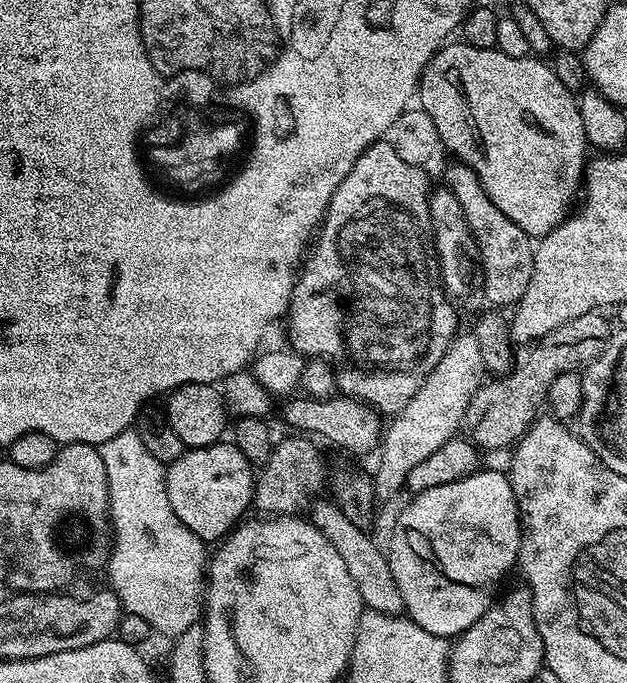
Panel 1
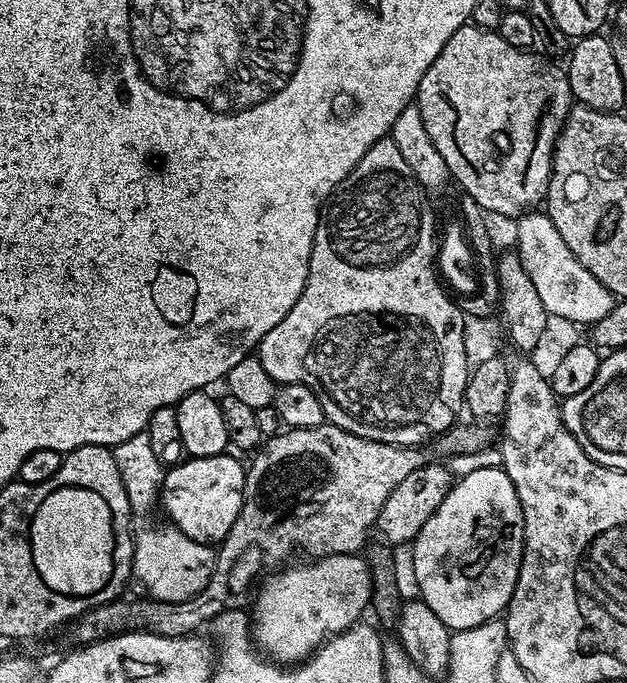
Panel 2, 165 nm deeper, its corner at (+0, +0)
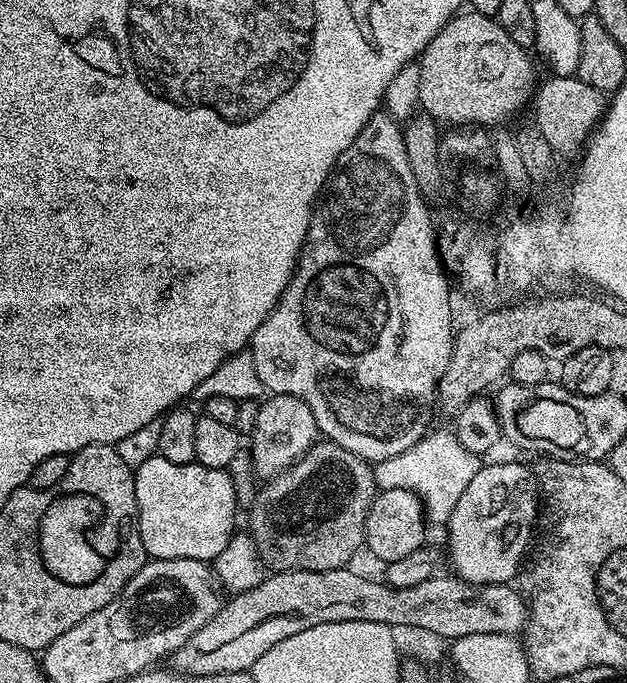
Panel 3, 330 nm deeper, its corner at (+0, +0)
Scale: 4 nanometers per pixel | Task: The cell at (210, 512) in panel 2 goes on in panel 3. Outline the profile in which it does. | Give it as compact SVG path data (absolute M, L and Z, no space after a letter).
M159 454L149 456L146 462L135 465L138 518L145 553L154 560L190 558L214 562L231 542L236 528L236 488L229 473L223 468L207 468L201 464L166 462Z

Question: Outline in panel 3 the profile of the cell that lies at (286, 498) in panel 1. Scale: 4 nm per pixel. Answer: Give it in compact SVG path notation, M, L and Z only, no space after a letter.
M317 442L310 450L306 450L306 454L302 454L302 458L298 458L286 471L278 473L267 481L268 484L256 496L256 501L252 504L252 509L248 512L248 528L253 542L256 544L256 553L260 555L261 561L272 572L301 572L302 570L310 570L317 572L318 570L334 570L351 565L352 559L356 556L359 548L365 547L364 542L364 519L372 505L372 499L376 497L378 491L376 487L376 477L374 468L369 461L363 460L361 456L350 454L350 450L342 450L342 446L331 442Z

